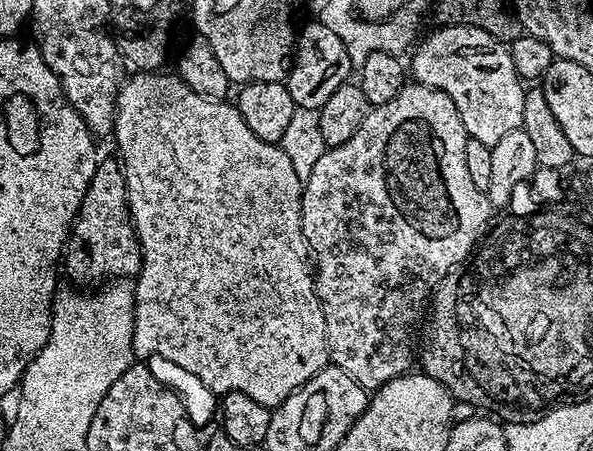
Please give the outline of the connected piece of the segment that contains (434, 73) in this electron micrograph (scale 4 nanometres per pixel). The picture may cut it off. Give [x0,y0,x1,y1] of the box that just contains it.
[411,26,527,147]

